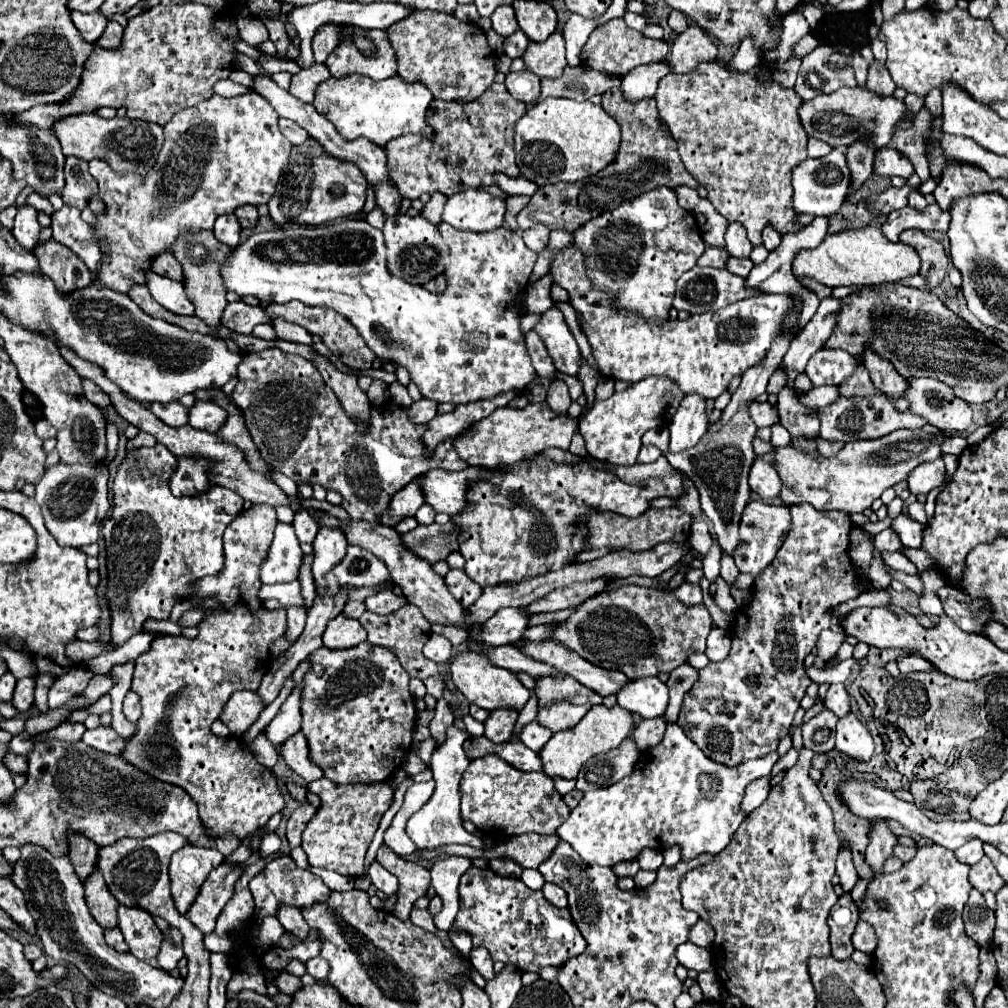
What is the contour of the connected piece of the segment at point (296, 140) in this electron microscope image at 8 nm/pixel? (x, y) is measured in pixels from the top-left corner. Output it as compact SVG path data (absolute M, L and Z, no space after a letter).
M279 118L279 128L281 128L283 136L285 136L291 144L303 144L303 140L309 138L309 134L307 134L301 126L297 126L295 122L291 122L291 120L287 120L287 118Z

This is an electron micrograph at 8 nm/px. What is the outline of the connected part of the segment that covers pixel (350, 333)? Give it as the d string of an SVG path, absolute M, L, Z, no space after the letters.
M287 302L287 304L269 304L265 308L265 312L269 318L285 318L287 322L307 328L311 334L321 336L323 344L349 368L369 370L375 360L375 352L371 352L371 348L365 344L365 340L361 338L357 328L345 316L341 316L339 312L335 312L331 308L313 308L313 306L305 306L301 302Z

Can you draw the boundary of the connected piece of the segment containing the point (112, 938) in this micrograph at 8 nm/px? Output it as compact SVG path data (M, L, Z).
M115 928L115 930L111 930L111 932L105 932L105 940L107 940L107 944L109 944L111 948L115 948L117 952L129 952L129 948L127 948L127 944L125 944L123 934L121 934L119 928Z

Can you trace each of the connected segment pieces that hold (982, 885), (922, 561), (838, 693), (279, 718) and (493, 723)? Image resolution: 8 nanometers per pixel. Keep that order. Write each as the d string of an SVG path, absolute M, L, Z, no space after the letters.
M983 856L975 866L971 866L971 872L969 872L969 882L975 890L979 890L981 894L985 892L997 892L1005 886L1005 880L999 876L999 872L995 870L993 862Z
M904 546L901 550L906 554L905 556L917 566L919 572L933 568L934 564L931 558L924 550L905 548Z
M831 684L829 690L827 690L827 696L825 696L823 704L831 712L835 712L839 718L843 718L843 716L847 716L851 712L849 694L847 694L847 690L845 690L843 684Z
M301 684L291 692L291 696L283 702L277 716L271 720L271 724L265 728L265 736L273 746L281 746L287 738L291 738L295 732L301 730L301 712L299 712L299 696L301 696Z
M501 708L501 712L491 712L485 722L485 738L489 738L495 744L503 744L511 740L515 720L517 720L517 712L507 712L505 708Z

